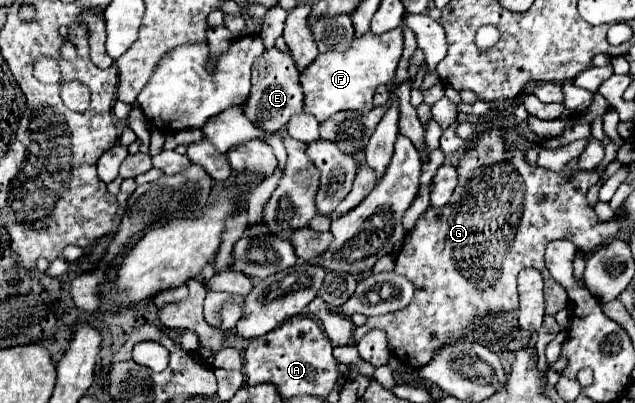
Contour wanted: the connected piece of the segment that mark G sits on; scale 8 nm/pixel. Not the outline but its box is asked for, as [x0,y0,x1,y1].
[355,123,619,369]

